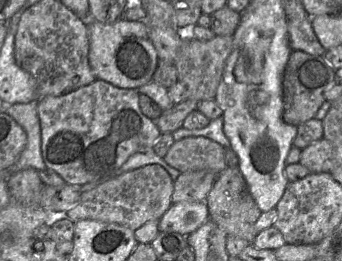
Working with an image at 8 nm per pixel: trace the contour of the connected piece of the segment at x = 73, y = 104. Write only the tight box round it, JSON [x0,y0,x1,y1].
[36,79,161,186]

